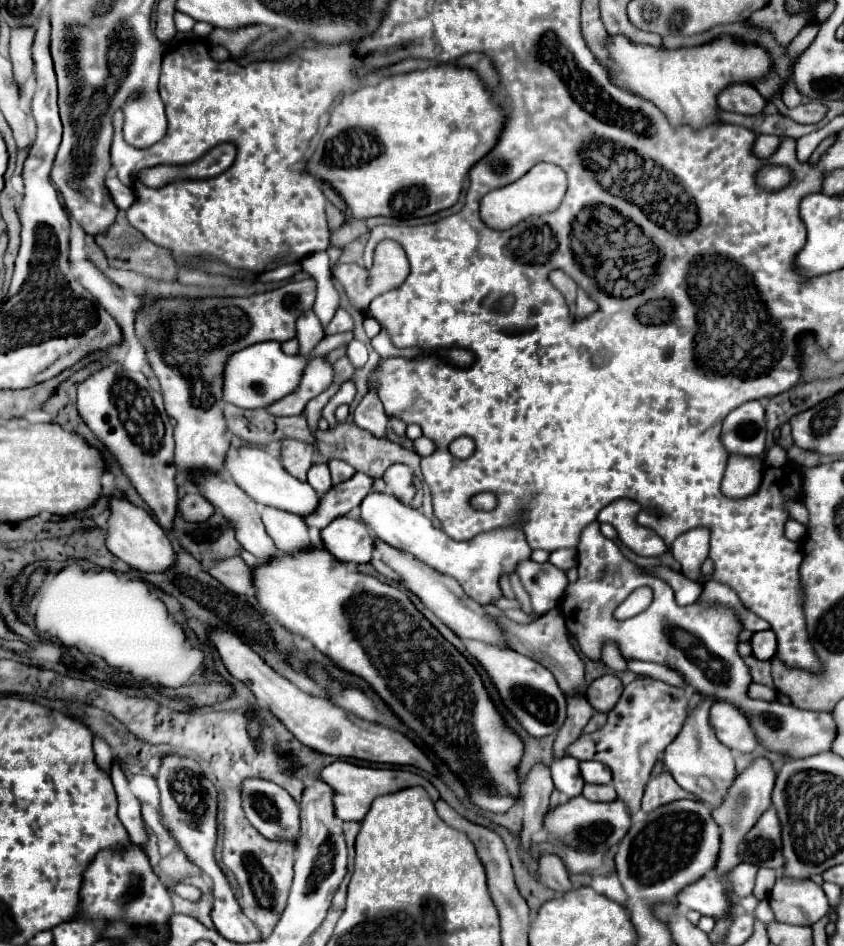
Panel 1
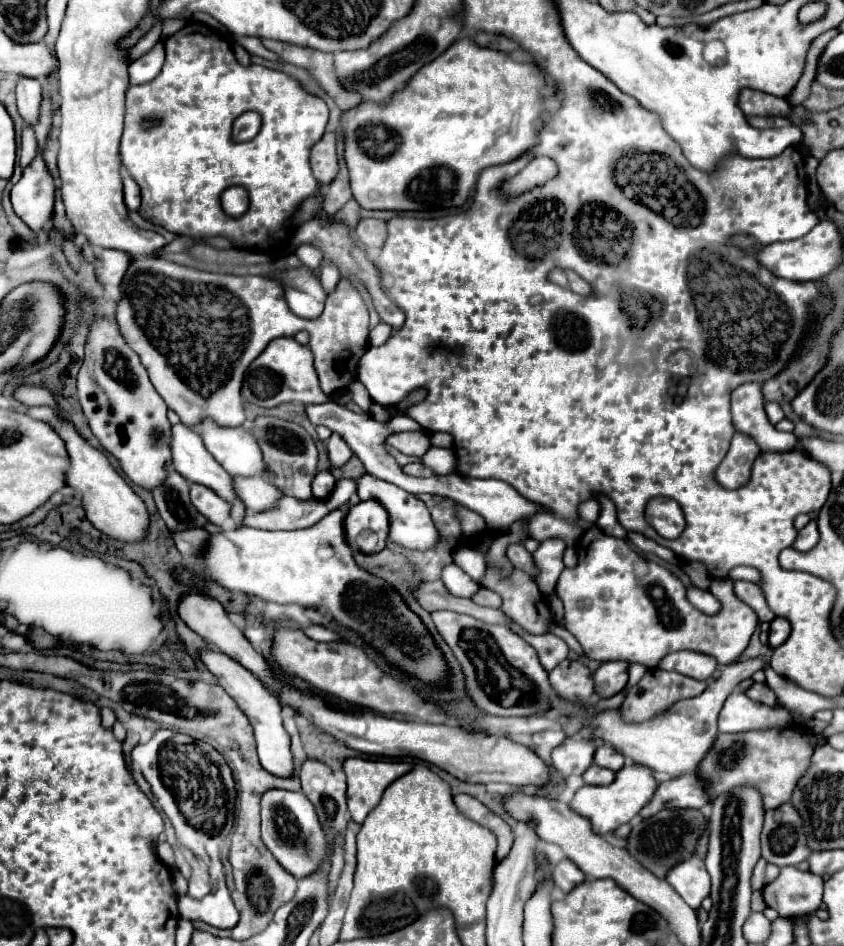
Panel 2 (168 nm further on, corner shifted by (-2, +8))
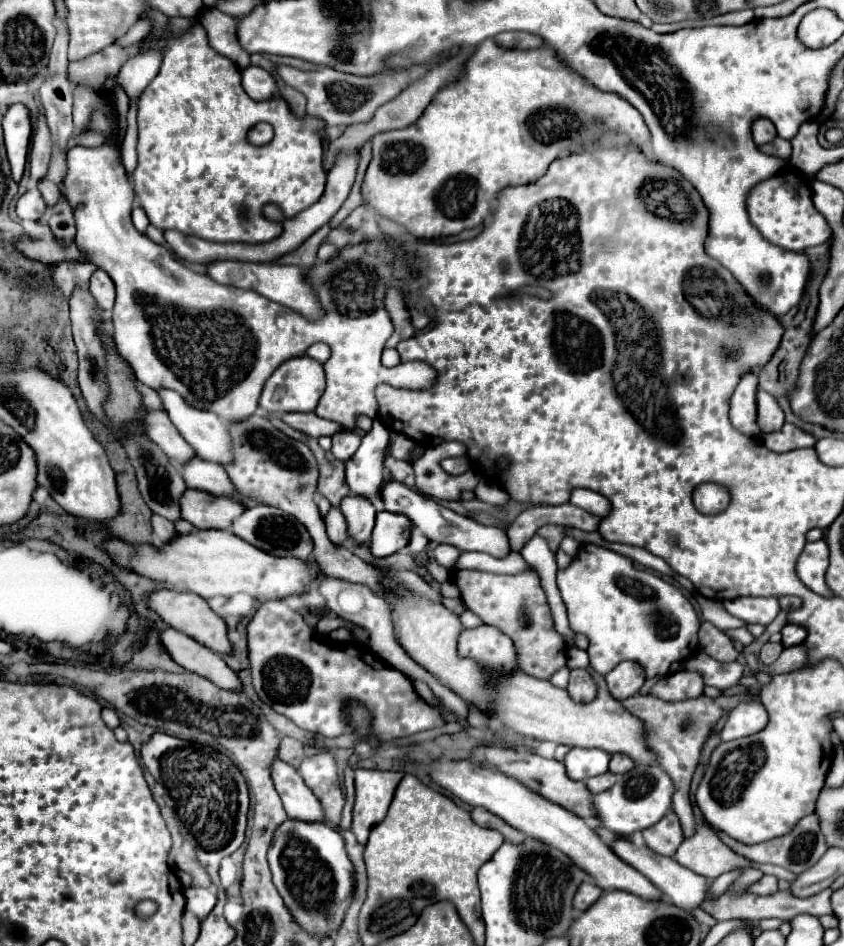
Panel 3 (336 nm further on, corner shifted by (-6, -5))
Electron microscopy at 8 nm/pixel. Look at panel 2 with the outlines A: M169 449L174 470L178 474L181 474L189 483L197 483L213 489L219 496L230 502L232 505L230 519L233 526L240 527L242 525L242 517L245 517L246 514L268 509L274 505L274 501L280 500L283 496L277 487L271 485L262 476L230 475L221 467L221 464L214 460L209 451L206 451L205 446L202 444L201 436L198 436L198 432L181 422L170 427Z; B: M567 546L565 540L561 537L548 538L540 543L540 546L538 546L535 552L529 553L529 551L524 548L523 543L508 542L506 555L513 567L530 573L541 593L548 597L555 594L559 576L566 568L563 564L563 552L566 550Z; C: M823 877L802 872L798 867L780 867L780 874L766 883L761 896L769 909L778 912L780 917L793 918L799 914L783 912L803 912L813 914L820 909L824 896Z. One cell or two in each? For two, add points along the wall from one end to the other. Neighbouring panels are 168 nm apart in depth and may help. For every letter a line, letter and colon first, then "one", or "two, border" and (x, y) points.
A: two, border (231, 475), (233, 494), (247, 513)
B: two, border (531, 553), (530, 556), (537, 569), (535, 579)
C: one

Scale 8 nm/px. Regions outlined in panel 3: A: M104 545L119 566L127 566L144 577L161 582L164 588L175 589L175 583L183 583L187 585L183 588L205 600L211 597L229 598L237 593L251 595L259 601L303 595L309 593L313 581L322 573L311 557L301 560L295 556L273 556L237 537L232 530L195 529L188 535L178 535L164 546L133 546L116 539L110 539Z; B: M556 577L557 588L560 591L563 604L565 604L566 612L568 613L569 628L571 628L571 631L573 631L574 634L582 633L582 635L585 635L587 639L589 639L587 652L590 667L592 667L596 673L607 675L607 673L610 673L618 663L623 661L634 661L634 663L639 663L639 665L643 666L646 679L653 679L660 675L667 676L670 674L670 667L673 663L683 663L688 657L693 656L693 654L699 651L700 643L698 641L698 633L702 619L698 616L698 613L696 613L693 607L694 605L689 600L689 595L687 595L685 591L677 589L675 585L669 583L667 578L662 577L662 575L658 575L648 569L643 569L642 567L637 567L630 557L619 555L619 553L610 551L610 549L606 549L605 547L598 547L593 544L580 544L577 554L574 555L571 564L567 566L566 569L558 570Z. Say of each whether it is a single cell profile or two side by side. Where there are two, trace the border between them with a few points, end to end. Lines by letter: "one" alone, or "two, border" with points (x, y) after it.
A: one
B: one

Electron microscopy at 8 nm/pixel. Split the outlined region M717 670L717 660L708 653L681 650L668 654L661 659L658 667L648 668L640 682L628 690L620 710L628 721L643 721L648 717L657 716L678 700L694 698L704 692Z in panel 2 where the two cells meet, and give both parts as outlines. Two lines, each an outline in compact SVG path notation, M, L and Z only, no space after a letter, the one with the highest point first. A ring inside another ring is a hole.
M681 650L664 656L658 667L701 681L712 680L715 671L719 670L718 662L713 656L689 650Z
M659 667L648 668L640 678L640 682L628 690L620 710L628 721L643 721L643 719L665 712L670 708L670 705L675 704L678 700L694 698L701 694L705 691L708 683L709 681L695 680L679 672L663 670Z

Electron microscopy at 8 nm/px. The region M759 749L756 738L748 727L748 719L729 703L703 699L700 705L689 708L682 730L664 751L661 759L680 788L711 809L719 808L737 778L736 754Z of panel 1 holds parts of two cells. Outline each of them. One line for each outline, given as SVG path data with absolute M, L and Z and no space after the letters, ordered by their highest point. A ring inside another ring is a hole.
M703 699L700 705L689 708L682 730L664 751L661 759L680 788L687 790L696 799L711 809L719 808L737 778L736 754L716 737L709 722L709 711L714 699Z
M715 701L709 711L709 722L716 737L735 754L751 753L759 749L748 727L748 719L729 703Z

